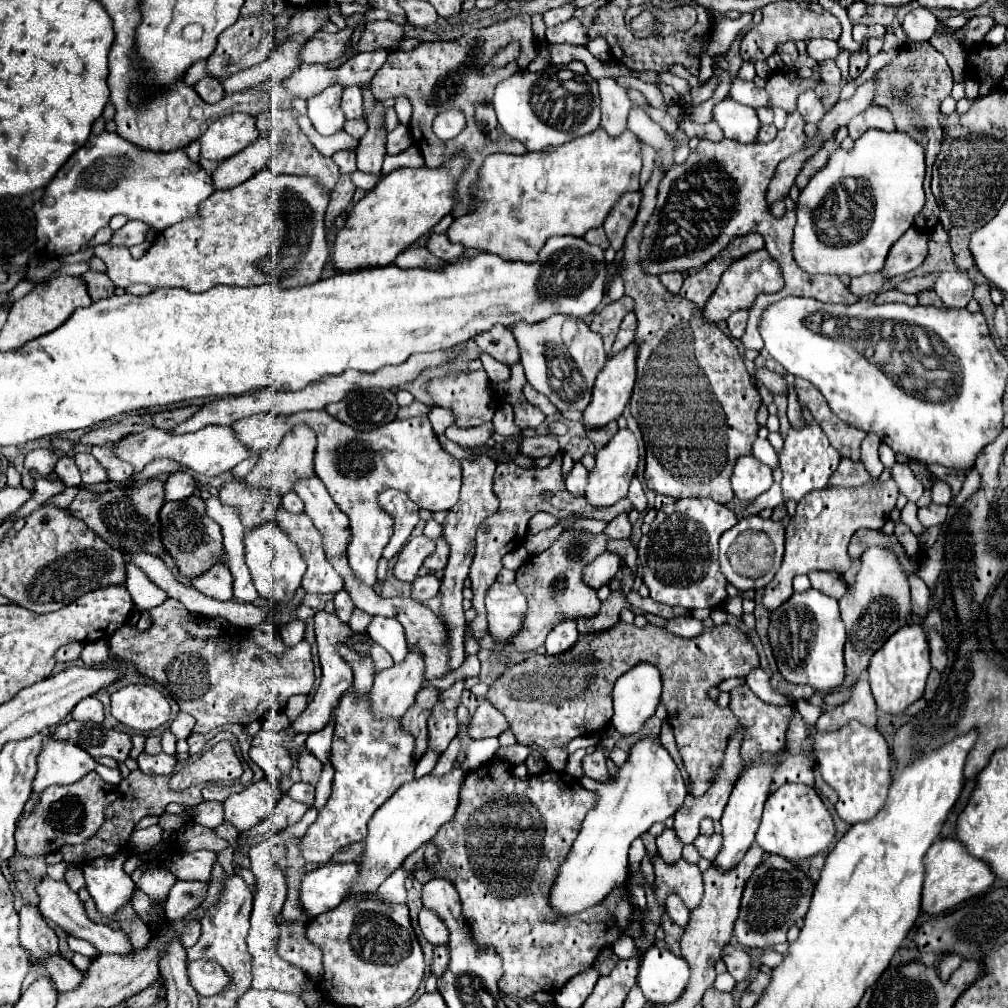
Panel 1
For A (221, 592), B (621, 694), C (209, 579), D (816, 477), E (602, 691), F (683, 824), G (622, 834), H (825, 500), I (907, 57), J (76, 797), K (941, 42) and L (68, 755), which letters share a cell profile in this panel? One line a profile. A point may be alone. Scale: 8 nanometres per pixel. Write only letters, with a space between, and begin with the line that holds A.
A C
B
D
E
F
G
H
I
J
K
L

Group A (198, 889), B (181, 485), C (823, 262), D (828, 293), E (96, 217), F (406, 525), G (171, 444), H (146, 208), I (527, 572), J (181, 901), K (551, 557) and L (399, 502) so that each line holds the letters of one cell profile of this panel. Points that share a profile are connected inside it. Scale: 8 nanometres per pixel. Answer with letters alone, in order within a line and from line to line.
A J
B
C
D
E H
F L
G
I K

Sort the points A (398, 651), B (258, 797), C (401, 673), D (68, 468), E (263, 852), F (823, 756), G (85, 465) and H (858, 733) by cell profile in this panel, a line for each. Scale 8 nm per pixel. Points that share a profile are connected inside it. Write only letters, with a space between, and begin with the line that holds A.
A
B
C
D
E
F H
G

